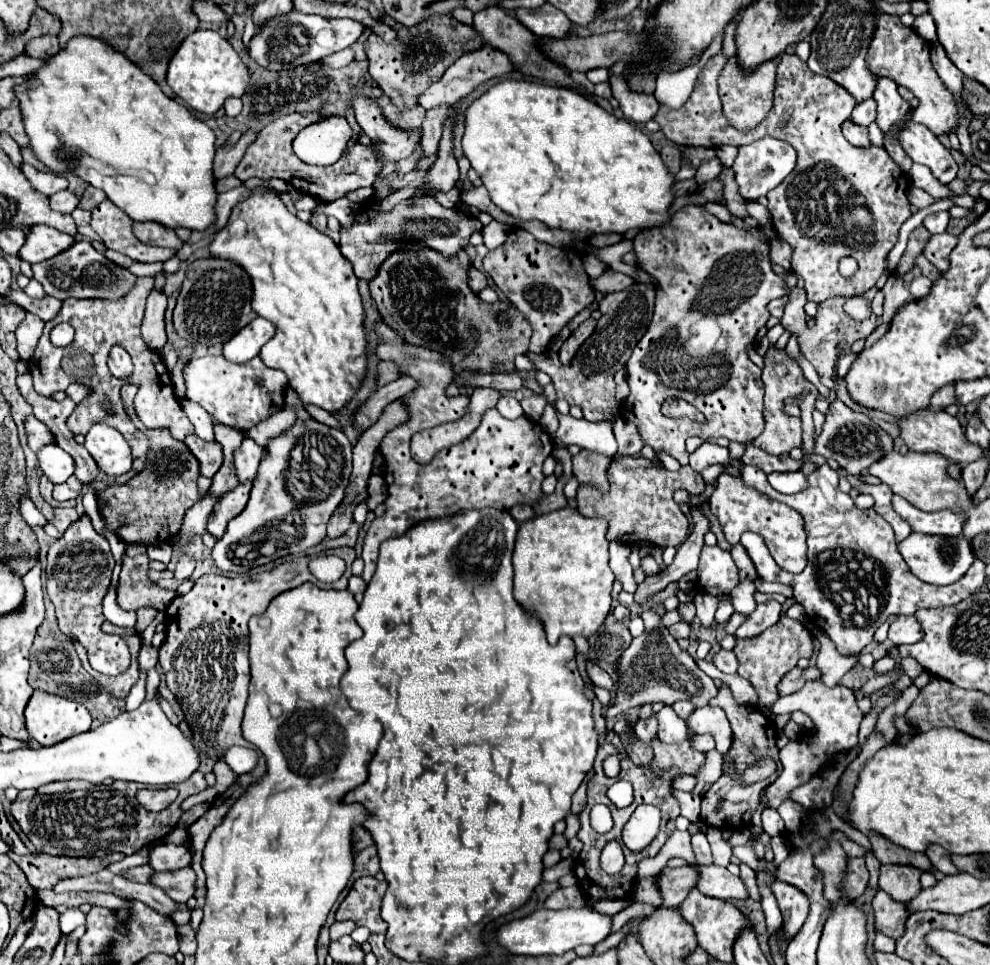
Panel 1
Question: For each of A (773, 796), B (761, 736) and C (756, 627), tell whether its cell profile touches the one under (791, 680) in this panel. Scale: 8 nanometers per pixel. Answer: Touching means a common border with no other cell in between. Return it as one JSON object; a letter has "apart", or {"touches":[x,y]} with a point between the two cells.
{"A":{"touches":[800,687]},"B":"apart","C":"apart"}

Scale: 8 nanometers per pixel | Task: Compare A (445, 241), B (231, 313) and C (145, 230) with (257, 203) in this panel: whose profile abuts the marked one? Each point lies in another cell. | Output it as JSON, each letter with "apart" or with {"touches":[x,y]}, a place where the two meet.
{"A":{"touches":[348,261]},"B":{"touches":[248,279]},"C":"apart"}

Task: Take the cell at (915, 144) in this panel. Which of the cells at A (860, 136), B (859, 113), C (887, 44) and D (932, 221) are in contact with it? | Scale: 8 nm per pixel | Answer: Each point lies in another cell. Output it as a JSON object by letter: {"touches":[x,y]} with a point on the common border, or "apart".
{"A":"apart","B":"apart","C":{"touches":[924,125]},"D":"apart"}

